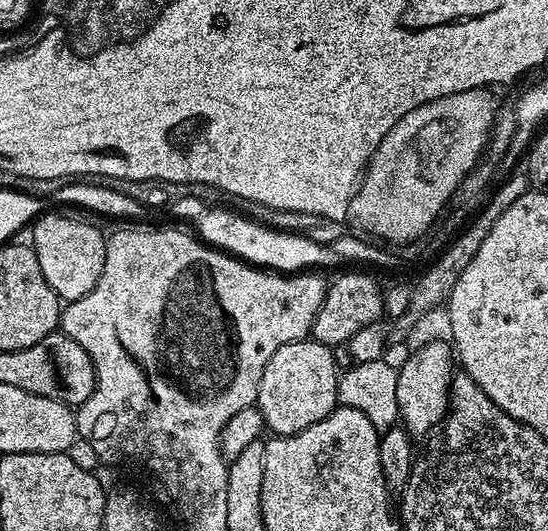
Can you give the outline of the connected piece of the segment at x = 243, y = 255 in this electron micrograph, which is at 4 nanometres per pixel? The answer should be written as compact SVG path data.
M196 197L180 198L178 202L173 203L171 213L185 222L190 222L190 224L185 224L192 227L196 237L202 242L223 250L226 254L232 254L233 257L243 262L248 262L250 266L282 274L325 272L328 266L337 266L346 258L347 261L353 262L349 264L366 262L369 266L389 268L389 258L385 258L385 254L377 254L377 244L370 244L364 237L345 232L326 244L317 242L313 237L304 234L288 234L282 230L272 230L271 227L264 226L253 218L247 218L232 208L216 210L215 207L208 206L205 202L197 201Z

